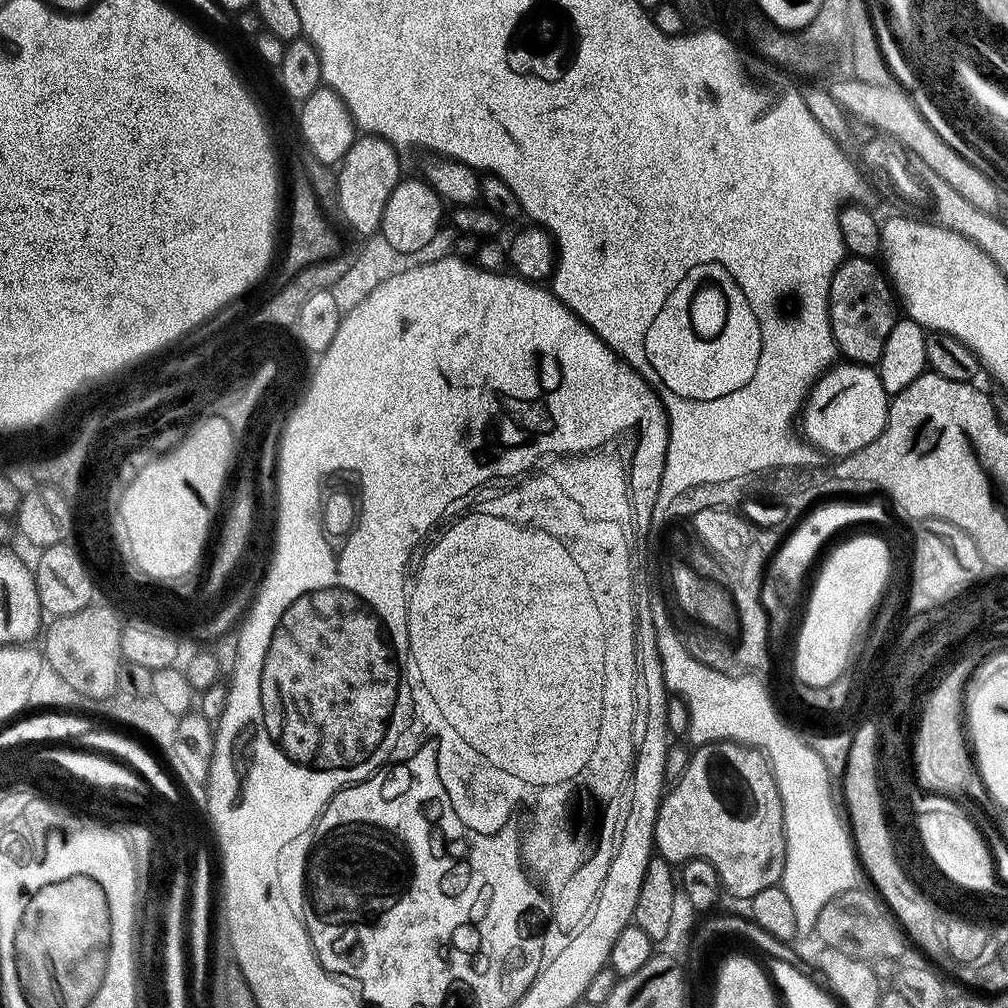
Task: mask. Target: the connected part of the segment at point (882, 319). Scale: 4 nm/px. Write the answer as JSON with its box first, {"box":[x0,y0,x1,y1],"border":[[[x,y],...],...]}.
{"box":[828,257,900,366],"border":[[[847,257],[832,276],[831,292],[828,295],[831,332],[839,355],[849,363],[869,366],[879,363],[886,338],[900,319],[891,283],[872,263],[867,257]]]}

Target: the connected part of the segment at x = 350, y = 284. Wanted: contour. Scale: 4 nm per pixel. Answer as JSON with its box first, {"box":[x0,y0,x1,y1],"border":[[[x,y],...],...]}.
{"box":[330,226,459,313],"border":[[[442,226],[435,236],[426,242],[426,245],[412,252],[395,250],[394,246],[391,246],[390,242],[386,241],[384,234],[381,232],[367,237],[362,250],[357,251],[354,267],[350,268],[346,275],[330,289],[334,294],[334,302],[337,303],[341,313],[348,313],[356,308],[376,286],[386,282],[395,274],[402,274],[402,272],[414,269],[414,267],[449,257],[455,251],[456,241],[459,237],[459,233],[455,228]]]}

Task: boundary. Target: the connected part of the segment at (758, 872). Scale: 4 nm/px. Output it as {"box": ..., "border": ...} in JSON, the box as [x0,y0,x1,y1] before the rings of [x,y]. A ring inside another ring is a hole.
{"box":[654,740,784,902],"border":[[[718,740],[715,744],[699,745],[691,753],[685,773],[682,774],[679,781],[667,789],[666,795],[663,797],[657,814],[654,848],[673,866],[683,866],[690,860],[708,860],[716,868],[723,891],[725,893],[728,891],[730,895],[737,896],[744,902],[751,901],[752,897],[758,895],[760,891],[775,885],[781,879],[784,870],[784,815],[782,814],[782,798],[778,794],[776,785],[776,776],[772,773],[772,765],[769,764],[768,757],[759,748],[738,744],[735,740]]]}

